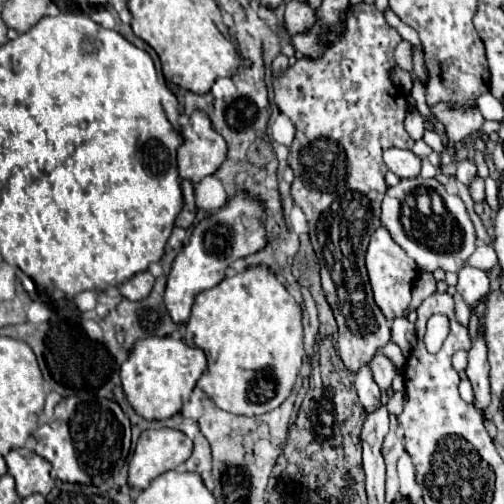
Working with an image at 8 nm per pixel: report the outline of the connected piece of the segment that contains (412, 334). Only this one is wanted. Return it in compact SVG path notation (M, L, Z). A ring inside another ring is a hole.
M405 317L393 319L391 321L391 339L403 349L403 355L409 355L413 349L413 343L417 343L415 325Z

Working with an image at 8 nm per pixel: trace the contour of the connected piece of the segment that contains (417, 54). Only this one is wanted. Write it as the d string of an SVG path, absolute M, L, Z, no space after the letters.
M413 47L413 73L421 79L421 83L427 81L427 69L423 63L423 53L417 47Z

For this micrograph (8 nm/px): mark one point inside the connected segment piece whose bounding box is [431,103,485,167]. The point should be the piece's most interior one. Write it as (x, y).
(458, 123)

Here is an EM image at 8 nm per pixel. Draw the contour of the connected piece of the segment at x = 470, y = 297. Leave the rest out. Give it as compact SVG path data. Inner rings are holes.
M465 265L459 271L457 291L463 295L463 301L467 305L473 305L479 297L489 293L489 275L487 275L487 271L471 267L471 265Z

